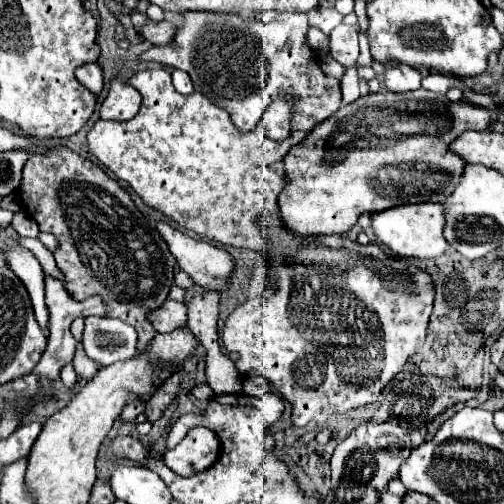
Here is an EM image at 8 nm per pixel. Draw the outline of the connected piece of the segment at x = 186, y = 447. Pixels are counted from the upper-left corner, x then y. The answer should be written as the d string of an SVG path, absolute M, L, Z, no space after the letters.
M196 427L190 429L188 435L174 449L164 453L164 461L176 475L190 477L200 471L206 471L218 459L218 455L218 437L206 427Z

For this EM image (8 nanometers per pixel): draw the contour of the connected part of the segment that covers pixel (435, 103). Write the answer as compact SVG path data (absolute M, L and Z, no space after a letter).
M426 89L408 93L378 91L360 97L350 105L342 105L342 109L336 111L332 119L318 123L298 145L290 147L286 153L284 167L288 183L278 197L280 217L296 235L344 235L356 225L362 213L384 211L408 203L442 203L452 193L452 189L456 189L460 173L466 165L462 157L448 149L448 145L468 129L488 129L490 121L492 117L488 109L468 101L454 103L446 95Z

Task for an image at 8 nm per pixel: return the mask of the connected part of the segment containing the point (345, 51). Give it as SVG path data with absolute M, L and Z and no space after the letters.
M338 25L329 40L330 55L344 67L354 67L358 59L358 25Z

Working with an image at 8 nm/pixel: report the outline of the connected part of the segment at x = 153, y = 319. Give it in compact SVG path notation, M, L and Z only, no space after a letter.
M168 299L160 309L150 313L150 323L156 327L158 333L170 333L188 323L188 309L184 303Z

